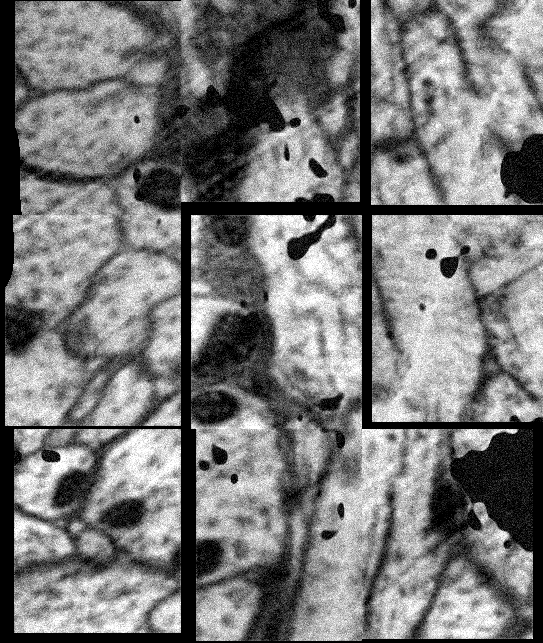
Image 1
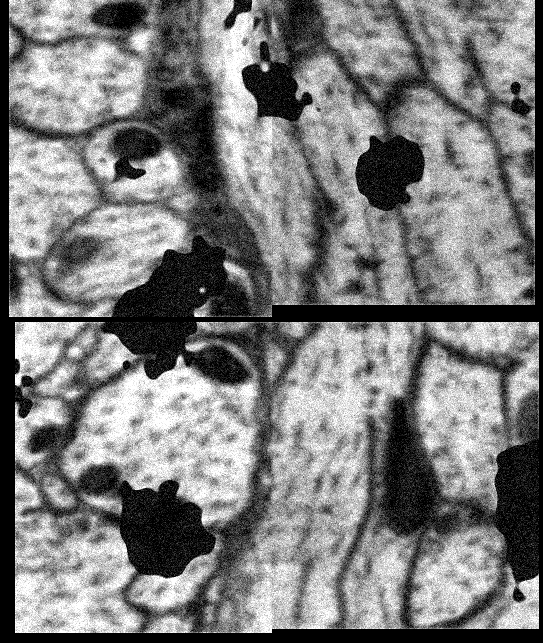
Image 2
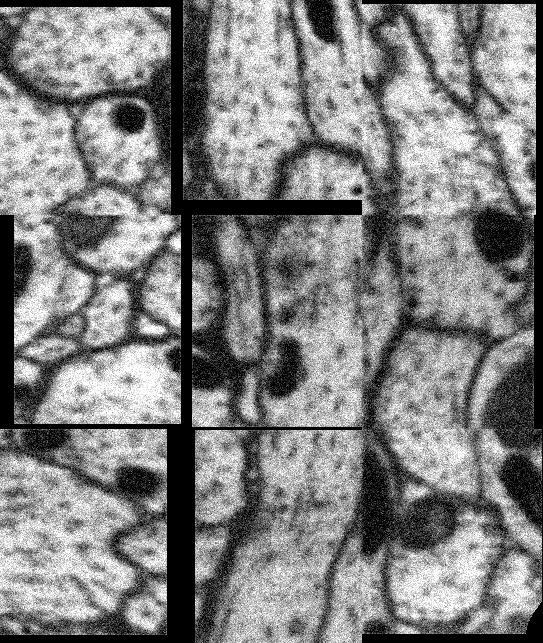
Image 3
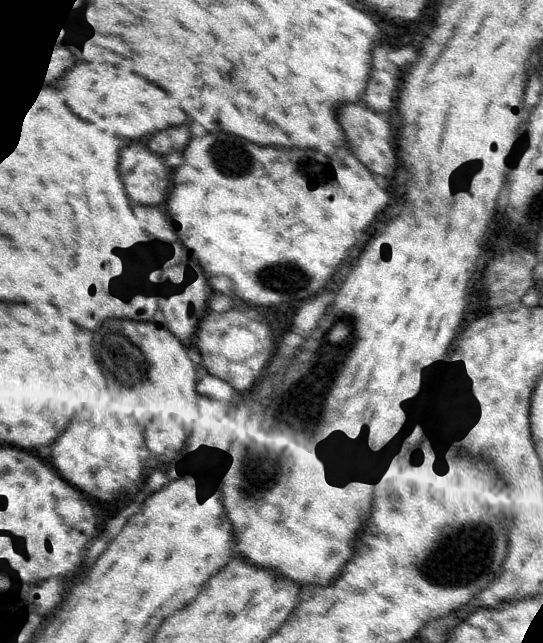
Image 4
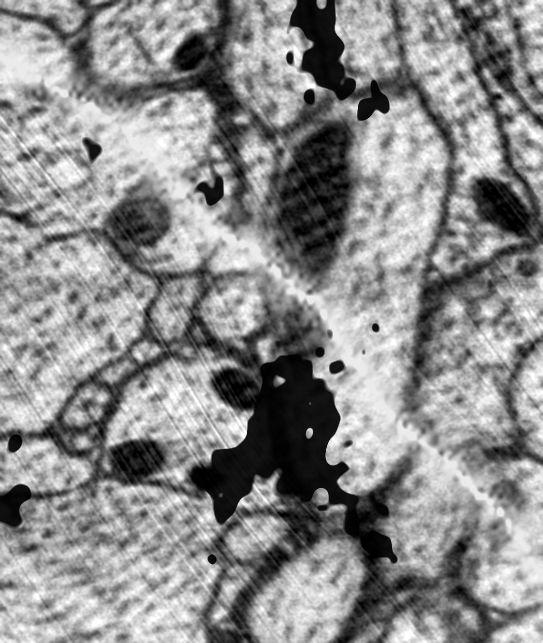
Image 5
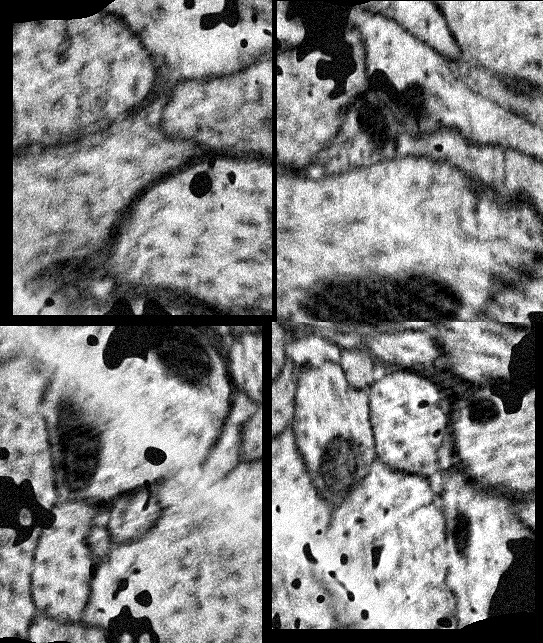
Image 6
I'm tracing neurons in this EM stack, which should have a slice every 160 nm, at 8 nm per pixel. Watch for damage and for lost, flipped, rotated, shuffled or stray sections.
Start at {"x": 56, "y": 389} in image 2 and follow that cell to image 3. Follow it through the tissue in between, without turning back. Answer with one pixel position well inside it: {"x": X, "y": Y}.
{"x": 53, "y": 349}

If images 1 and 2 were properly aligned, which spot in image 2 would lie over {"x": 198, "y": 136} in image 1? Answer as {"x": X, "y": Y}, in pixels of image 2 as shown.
{"x": 177, "y": 124}

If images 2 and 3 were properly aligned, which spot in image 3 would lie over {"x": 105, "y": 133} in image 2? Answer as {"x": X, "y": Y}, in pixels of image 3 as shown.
{"x": 88, "y": 113}

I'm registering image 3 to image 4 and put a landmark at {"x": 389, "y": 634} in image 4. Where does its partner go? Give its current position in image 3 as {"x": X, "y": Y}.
{"x": 473, "y": 126}

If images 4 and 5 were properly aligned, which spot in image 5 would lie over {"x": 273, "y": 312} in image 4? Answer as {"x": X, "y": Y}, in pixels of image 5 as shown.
{"x": 231, "y": 358}

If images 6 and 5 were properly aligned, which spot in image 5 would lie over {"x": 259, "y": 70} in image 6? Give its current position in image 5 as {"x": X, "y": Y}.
{"x": 525, "y": 336}

